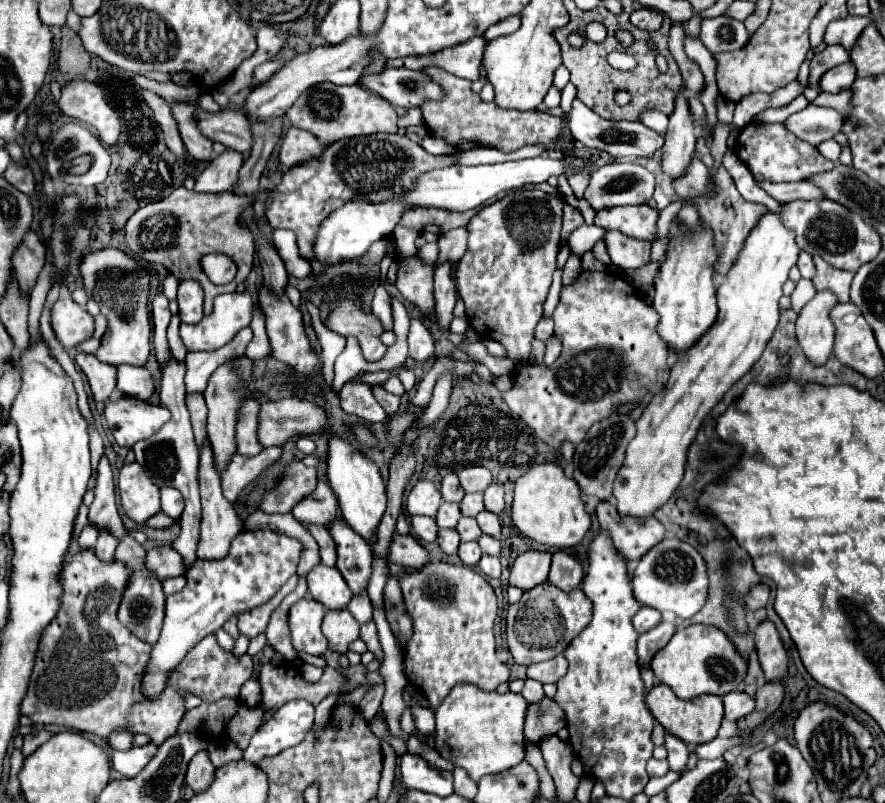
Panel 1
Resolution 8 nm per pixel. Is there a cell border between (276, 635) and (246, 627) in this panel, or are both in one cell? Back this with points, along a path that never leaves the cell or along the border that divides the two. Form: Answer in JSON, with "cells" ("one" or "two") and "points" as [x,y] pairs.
{"cells":"two","points":[[264,634],[273,612],[291,592],[295,591],[295,588],[298,586],[298,578]]}

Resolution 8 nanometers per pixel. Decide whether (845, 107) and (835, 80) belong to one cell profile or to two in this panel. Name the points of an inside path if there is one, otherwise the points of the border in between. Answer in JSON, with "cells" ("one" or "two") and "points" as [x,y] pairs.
{"cells":"two","points":[[820,91],[828,92],[831,94],[838,94],[843,90],[851,89]]}

